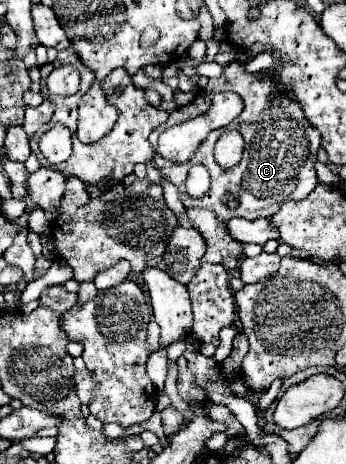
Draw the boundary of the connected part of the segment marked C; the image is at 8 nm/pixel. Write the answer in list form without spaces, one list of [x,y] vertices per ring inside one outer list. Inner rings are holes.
[[[234,60],[224,68],[224,76],[220,80],[210,80],[204,90],[222,92],[222,88],[238,94],[244,100],[244,110],[240,112],[240,116],[228,128],[212,132],[204,140],[204,144],[200,144],[198,152],[194,154],[194,158],[190,158],[190,162],[174,164],[154,154],[152,164],[160,170],[164,178],[168,178],[180,190],[180,200],[186,208],[214,208],[216,218],[220,222],[226,222],[228,218],[236,216],[246,220],[272,218],[284,200],[306,198],[316,188],[318,178],[314,162],[316,150],[320,148],[320,132],[310,126],[310,122],[304,118],[302,108],[294,102],[288,90],[276,86],[268,70],[260,74],[246,74],[242,64]],[[226,130],[238,130],[246,142],[242,160],[232,168],[218,166],[212,154],[218,136]],[[194,164],[206,166],[212,178],[212,186],[202,198],[190,198],[184,190],[184,180]]]

